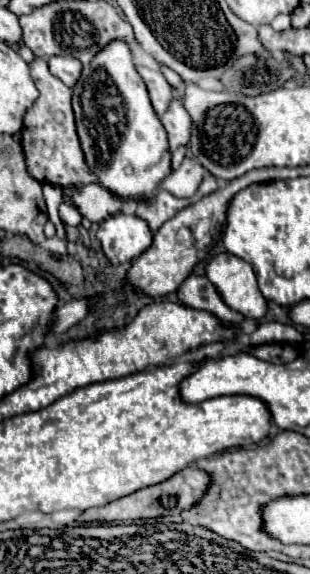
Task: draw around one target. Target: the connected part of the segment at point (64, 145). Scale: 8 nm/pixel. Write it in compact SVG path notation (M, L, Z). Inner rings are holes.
M35 58L29 68L39 90L39 98L27 110L21 128L21 146L29 174L39 182L49 182L55 186L93 182L93 174L89 174L89 168L85 166L85 158L81 154L81 144L77 142L75 118L71 110L71 88L67 88L49 72L45 58Z

